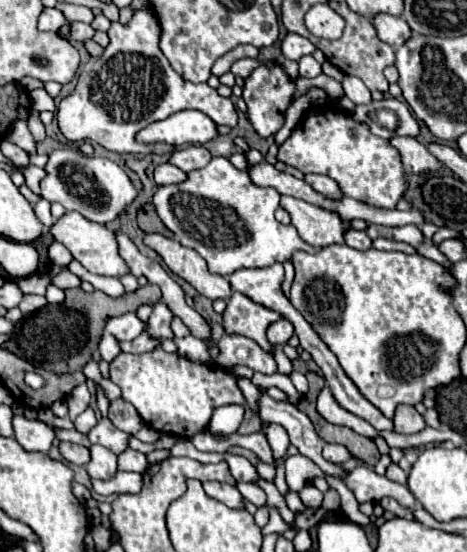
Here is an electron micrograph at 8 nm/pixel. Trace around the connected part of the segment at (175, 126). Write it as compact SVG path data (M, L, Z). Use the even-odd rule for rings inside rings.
M182 110L162 122L146 126L138 134L138 142L168 142L174 146L206 144L218 136L218 126L198 110Z

